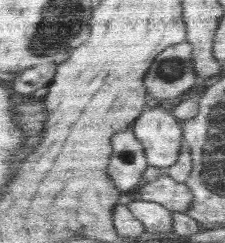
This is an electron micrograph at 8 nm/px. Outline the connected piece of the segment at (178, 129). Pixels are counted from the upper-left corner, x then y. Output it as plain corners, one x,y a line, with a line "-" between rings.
170,107
147,108
131,126
136,140
142,143
146,163
152,167
172,167
184,143
184,122
176,119

